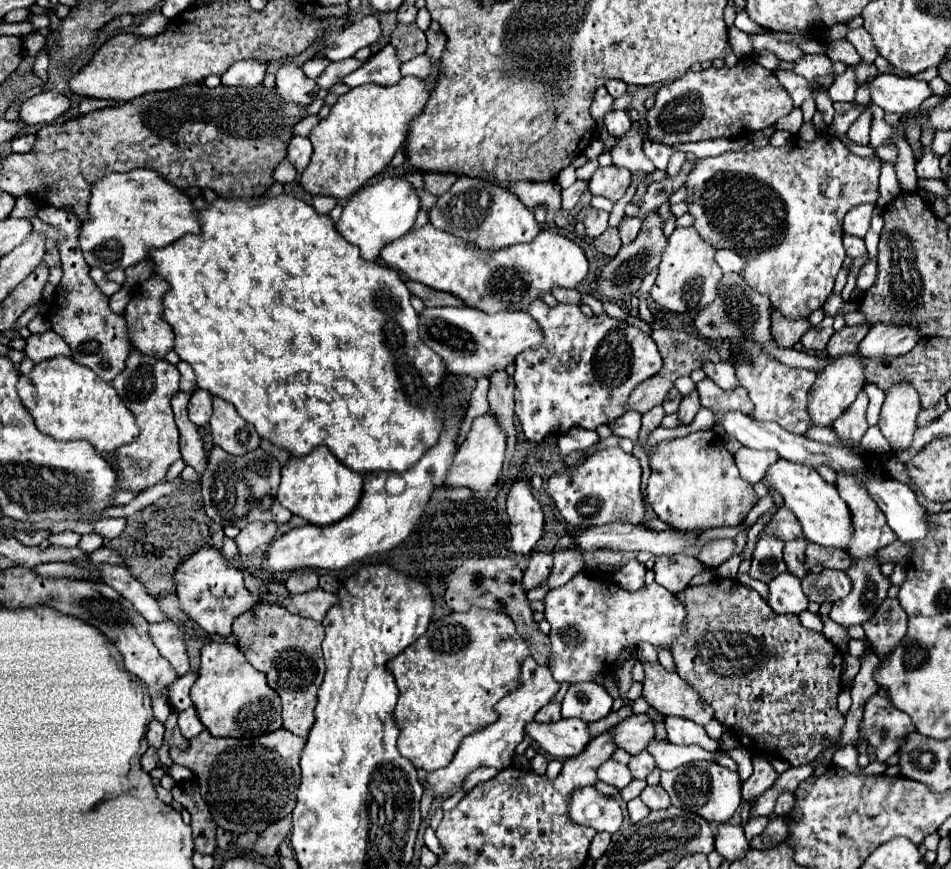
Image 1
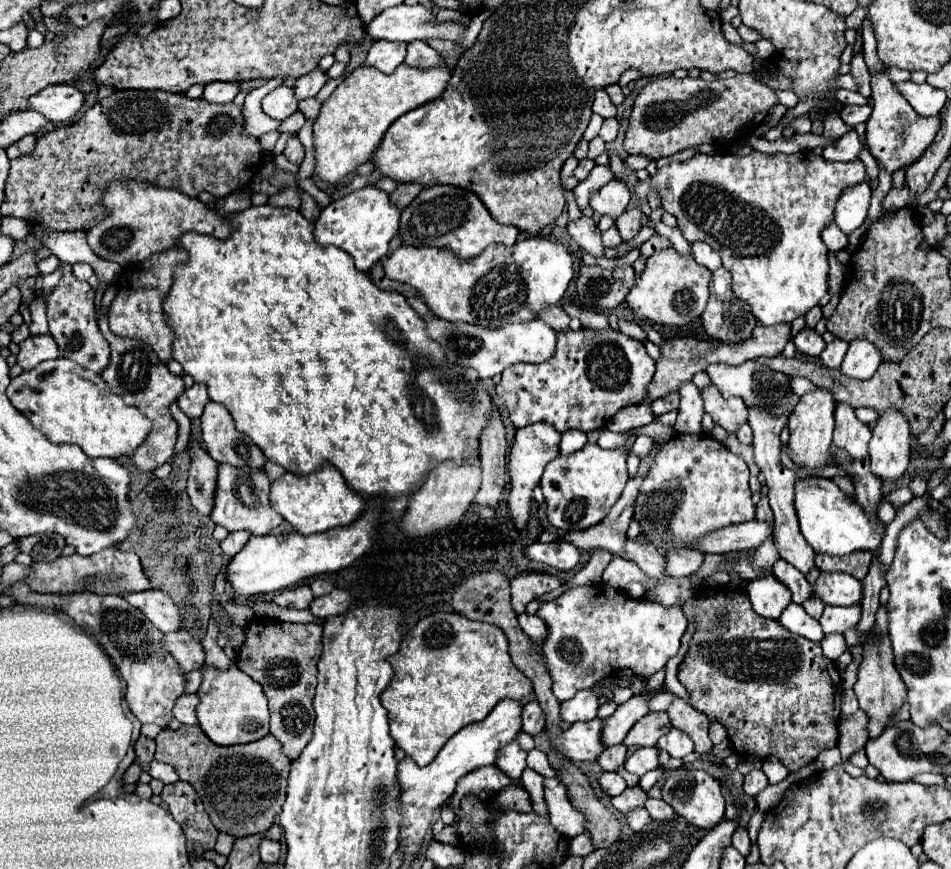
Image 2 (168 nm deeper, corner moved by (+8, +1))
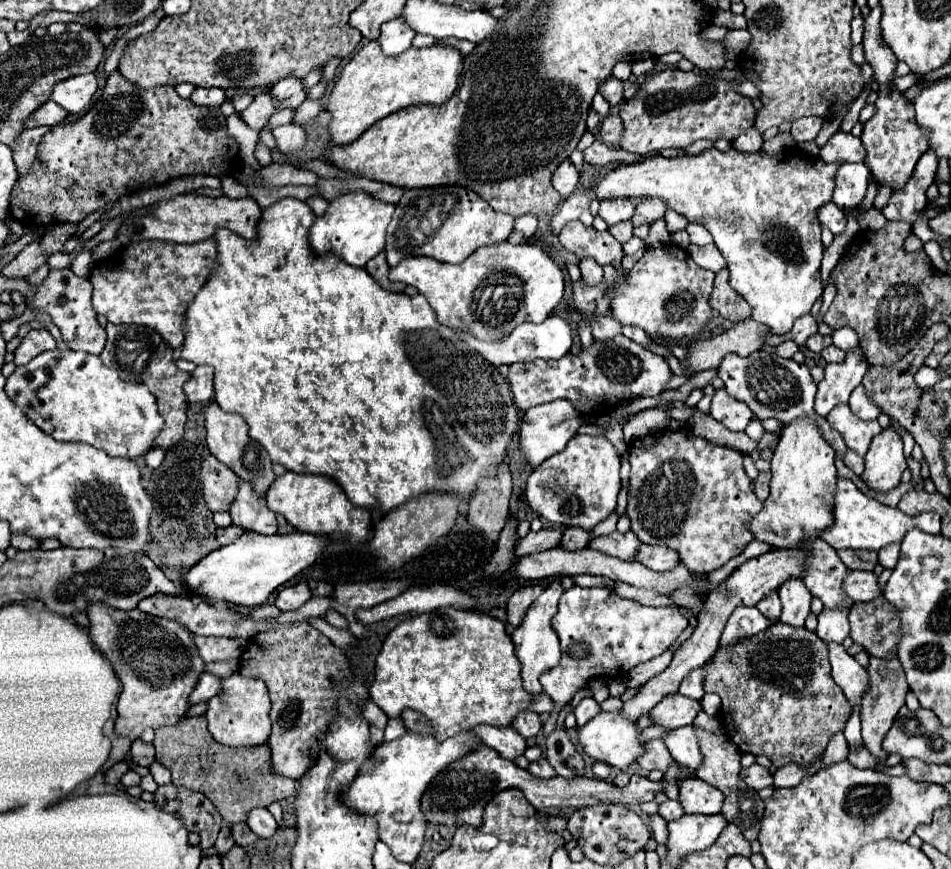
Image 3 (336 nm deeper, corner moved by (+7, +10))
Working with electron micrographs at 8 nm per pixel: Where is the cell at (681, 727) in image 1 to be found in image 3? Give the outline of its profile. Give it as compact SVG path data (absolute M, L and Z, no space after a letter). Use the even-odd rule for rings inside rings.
M683 726L677 730L671 730L665 738L663 738L665 746L669 748L671 756L689 766L691 770L695 770L701 764L701 752L699 752L699 744L697 744L697 736L693 734L691 726Z

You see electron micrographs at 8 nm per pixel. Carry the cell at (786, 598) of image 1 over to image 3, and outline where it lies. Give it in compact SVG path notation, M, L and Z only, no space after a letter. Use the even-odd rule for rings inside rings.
M771 592L769 596L765 596L759 604L757 604L757 610L771 618L771 620L777 620L781 616L781 600L779 600L779 594L777 592Z

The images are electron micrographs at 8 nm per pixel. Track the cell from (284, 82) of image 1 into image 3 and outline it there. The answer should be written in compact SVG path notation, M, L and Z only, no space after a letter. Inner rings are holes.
M263 92L259 96L255 96L253 104L241 112L241 118L251 126L261 130L269 118L279 110L279 102L275 100L275 96L271 92Z

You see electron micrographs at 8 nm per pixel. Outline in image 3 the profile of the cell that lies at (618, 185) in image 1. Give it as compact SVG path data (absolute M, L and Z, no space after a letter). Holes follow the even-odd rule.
M611 198L611 200L603 200L599 206L599 216L609 224L617 224L623 220L631 220L635 210L635 204L629 198Z

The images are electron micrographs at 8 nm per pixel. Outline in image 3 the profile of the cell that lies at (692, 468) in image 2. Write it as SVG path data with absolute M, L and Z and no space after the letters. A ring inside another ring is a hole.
M691 428L675 432L655 432L629 444L631 462L631 486L627 516L631 518L631 530L643 544L661 544L675 548L681 562L689 572L707 574L721 568L733 556L739 556L743 548L753 540L749 534L749 518L755 516L763 504L753 492L753 484L743 468L743 454L729 446L717 446L699 438Z

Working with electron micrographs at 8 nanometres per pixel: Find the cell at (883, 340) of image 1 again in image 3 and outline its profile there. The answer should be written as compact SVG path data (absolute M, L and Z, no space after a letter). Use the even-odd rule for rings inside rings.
M861 346L849 350L841 364L827 364L825 378L817 386L815 412L819 416L827 416L837 404L847 402L853 388L861 384L861 378L865 376L867 368L869 362Z

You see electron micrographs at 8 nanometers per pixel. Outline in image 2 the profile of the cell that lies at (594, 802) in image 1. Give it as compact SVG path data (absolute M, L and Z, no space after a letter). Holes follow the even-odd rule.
M544 779L544 795L548 803L550 823L564 837L576 837L586 831L584 815L572 807L566 787L558 779Z

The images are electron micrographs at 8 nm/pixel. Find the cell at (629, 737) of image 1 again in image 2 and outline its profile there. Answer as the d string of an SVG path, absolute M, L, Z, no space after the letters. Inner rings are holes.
M660 711L660 713L650 713L648 717L642 717L632 731L628 733L628 737L624 739L624 745L640 745L640 747L654 747L656 741L666 735L672 729L672 723L668 719L668 713Z

